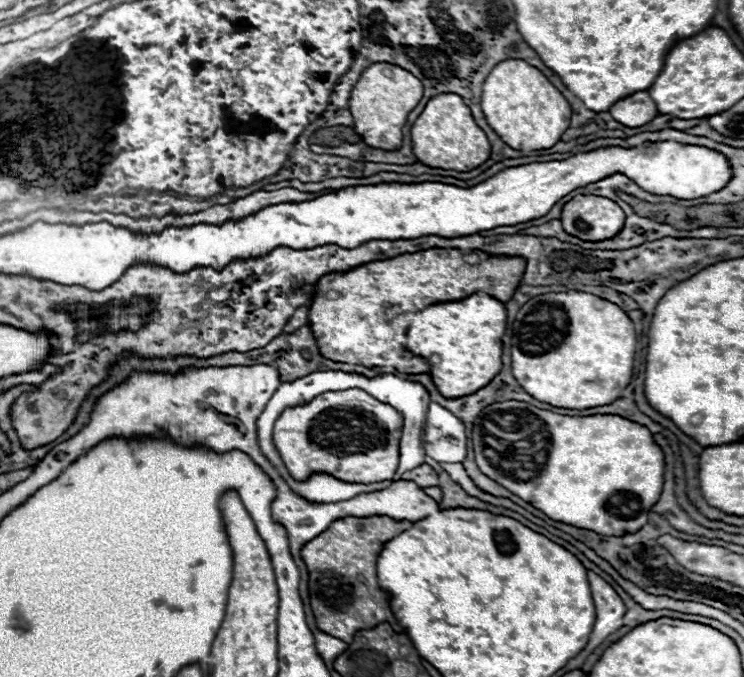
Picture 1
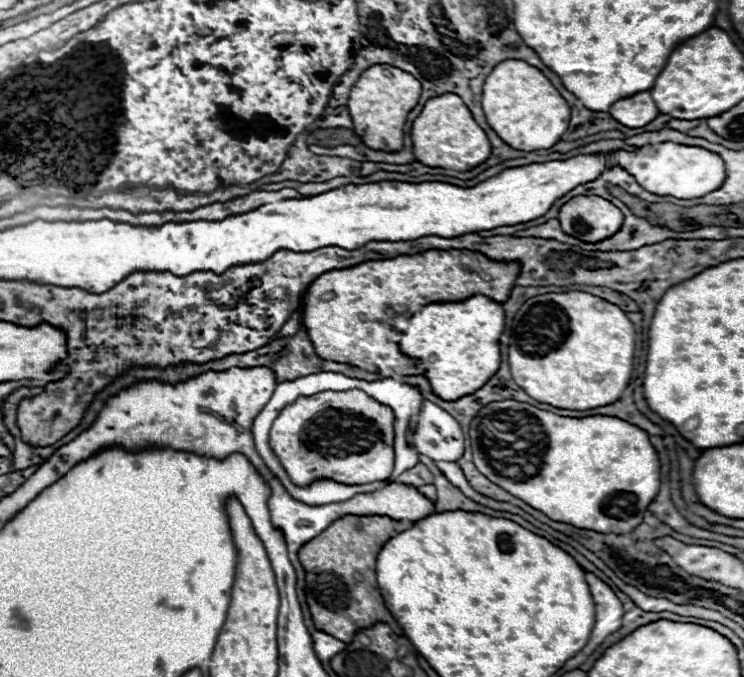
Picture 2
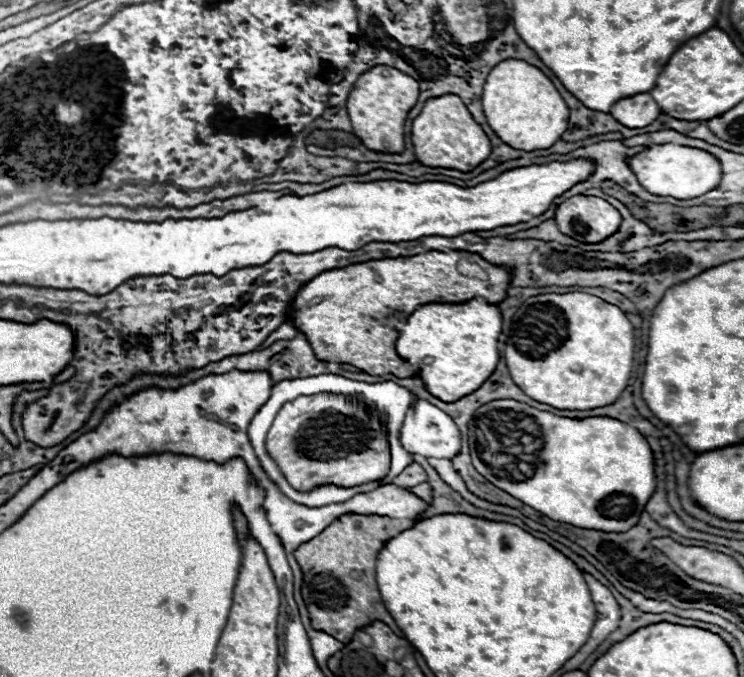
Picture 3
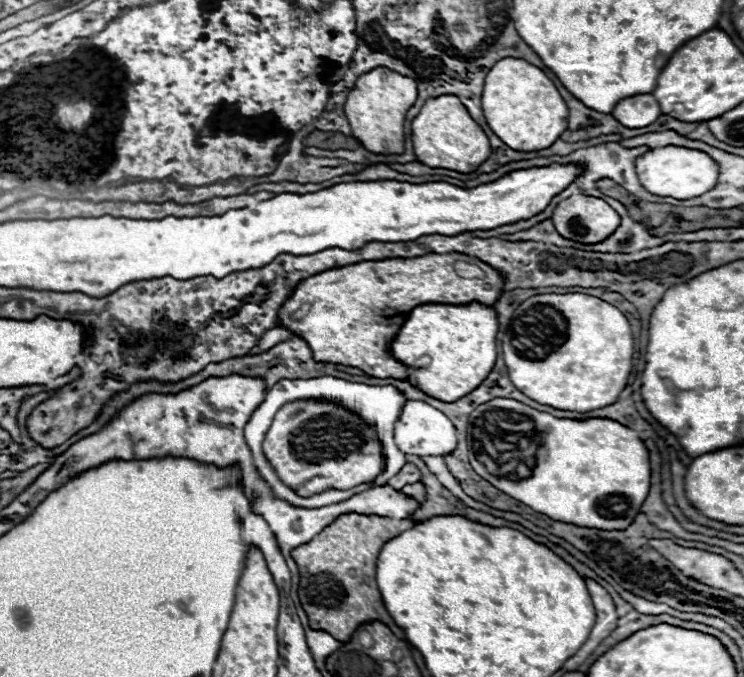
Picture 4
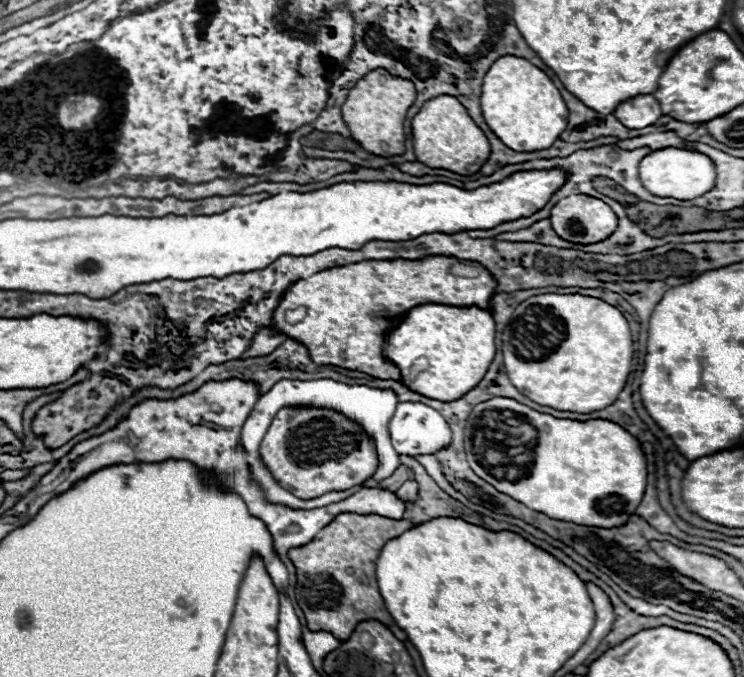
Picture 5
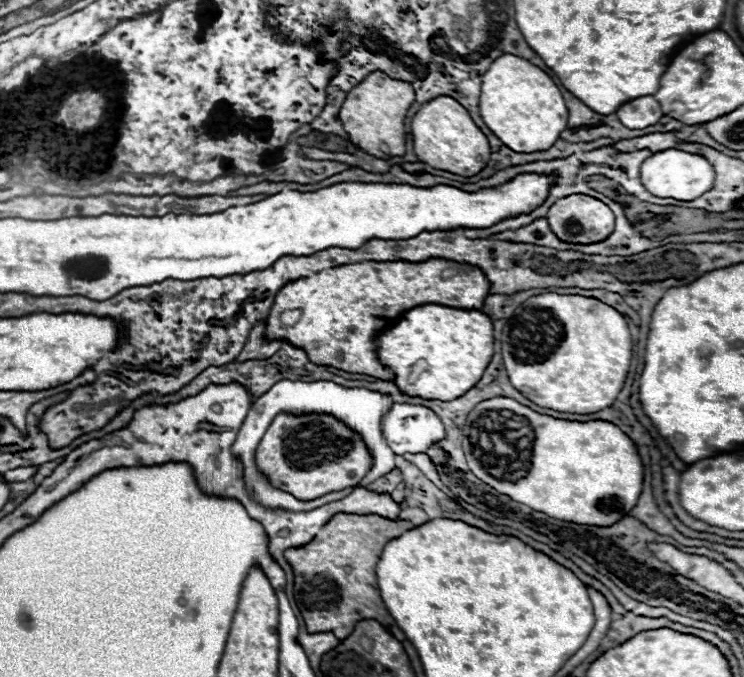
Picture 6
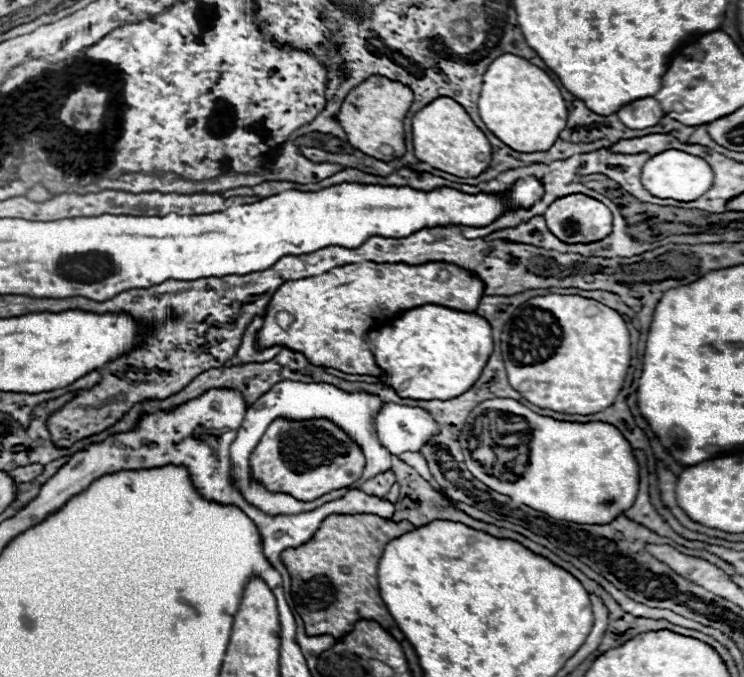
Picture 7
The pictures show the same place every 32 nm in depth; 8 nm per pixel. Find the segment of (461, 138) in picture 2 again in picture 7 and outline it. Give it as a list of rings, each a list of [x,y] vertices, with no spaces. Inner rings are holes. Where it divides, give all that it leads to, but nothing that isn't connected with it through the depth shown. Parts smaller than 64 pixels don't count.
[[[436,98],[416,112],[412,118],[412,136],[416,158],[436,170],[444,170],[460,178],[474,178],[490,166],[492,148],[488,138],[472,122],[468,112],[452,98]]]

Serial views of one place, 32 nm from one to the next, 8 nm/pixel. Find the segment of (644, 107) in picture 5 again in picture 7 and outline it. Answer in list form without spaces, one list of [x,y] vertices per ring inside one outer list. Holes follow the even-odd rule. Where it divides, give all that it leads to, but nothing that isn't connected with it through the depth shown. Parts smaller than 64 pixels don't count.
[[[642,98],[640,102],[622,106],[616,114],[620,122],[624,122],[624,126],[628,126],[630,130],[642,130],[648,126],[656,126],[660,118],[664,116],[658,100],[654,98]]]

